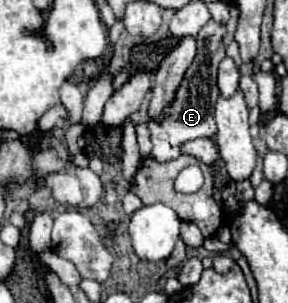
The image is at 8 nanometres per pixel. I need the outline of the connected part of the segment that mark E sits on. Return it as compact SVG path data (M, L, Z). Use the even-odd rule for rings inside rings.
M210 20L200 34L196 36L196 44L198 44L198 52L196 58L192 62L192 66L188 68L178 92L176 92L176 100L170 108L166 108L164 114L164 122L156 124L156 122L148 122L150 134L152 134L152 158L156 158L158 162L166 162L166 160L174 160L178 158L180 152L180 144L186 140L194 140L194 138L212 138L216 134L216 122L214 122L214 104L216 98L220 94L218 84L216 84L216 76L218 76L218 64L220 60L226 56L226 48L224 48L224 38L226 34L226 24Z

